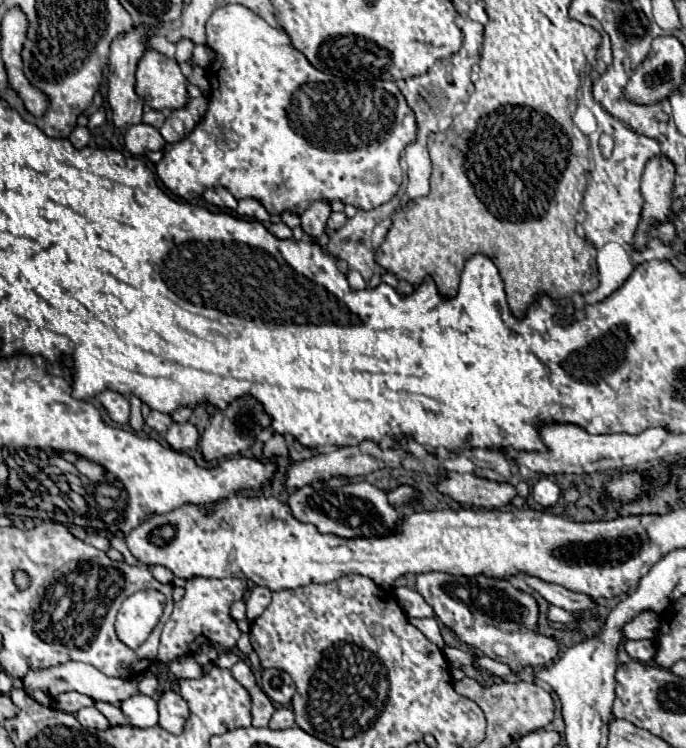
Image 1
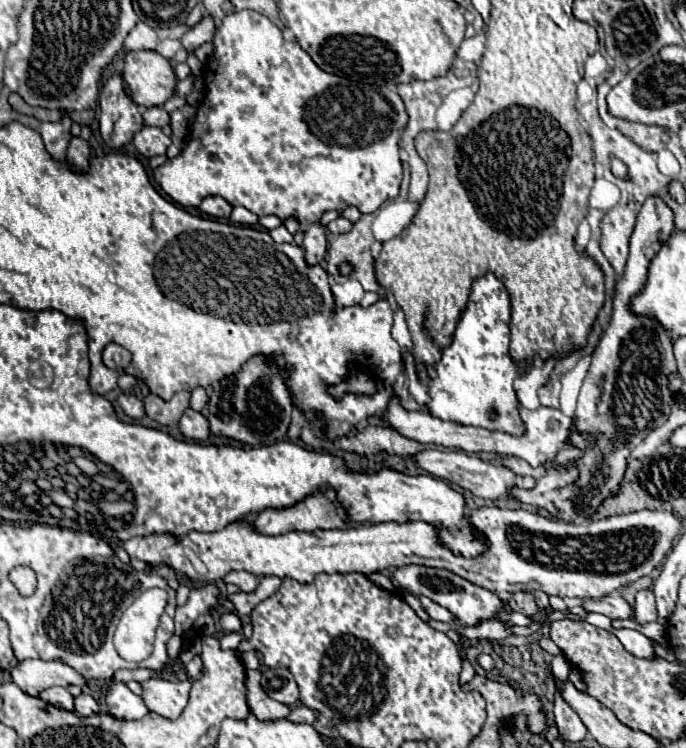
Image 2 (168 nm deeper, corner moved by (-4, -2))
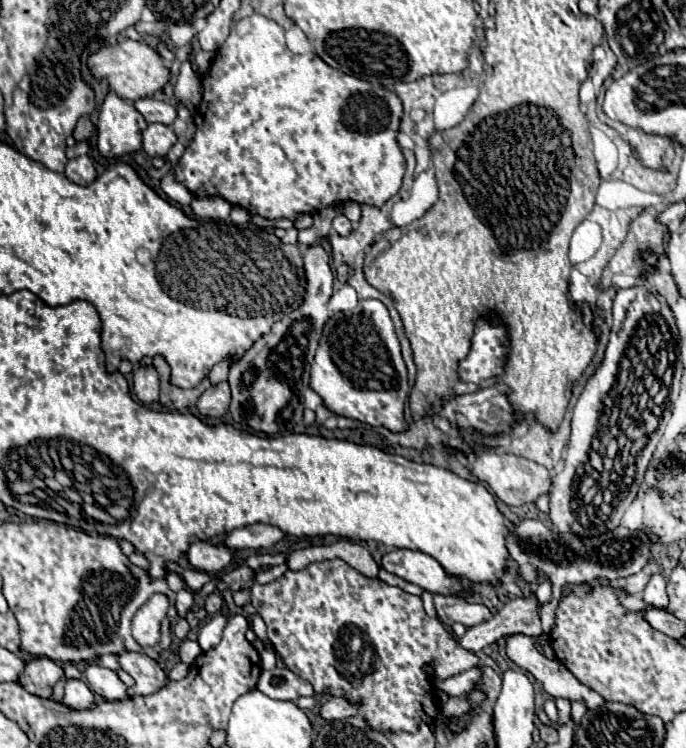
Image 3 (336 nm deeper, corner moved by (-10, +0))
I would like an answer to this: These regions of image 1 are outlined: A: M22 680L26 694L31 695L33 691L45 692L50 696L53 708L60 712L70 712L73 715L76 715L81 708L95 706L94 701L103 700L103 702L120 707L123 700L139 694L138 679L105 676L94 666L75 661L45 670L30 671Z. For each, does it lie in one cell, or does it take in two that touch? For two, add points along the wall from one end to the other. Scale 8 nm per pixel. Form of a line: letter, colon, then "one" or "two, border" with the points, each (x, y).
A: two, border (51, 698), (58, 693), (74, 690), (84, 693), (93, 701)

